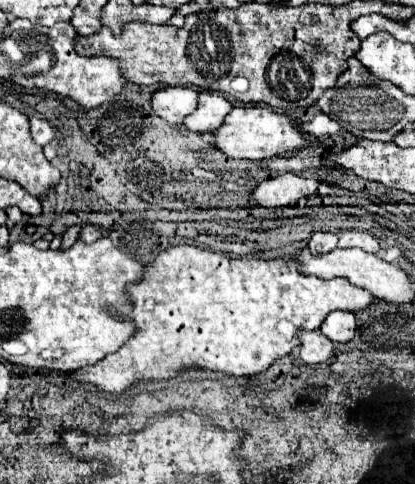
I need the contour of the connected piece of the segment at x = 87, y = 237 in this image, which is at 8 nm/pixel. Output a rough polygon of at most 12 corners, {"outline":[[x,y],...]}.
{"outline":[[87,224],[78,240],[86,244],[94,243],[102,233],[92,224]]}

